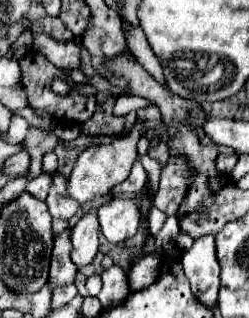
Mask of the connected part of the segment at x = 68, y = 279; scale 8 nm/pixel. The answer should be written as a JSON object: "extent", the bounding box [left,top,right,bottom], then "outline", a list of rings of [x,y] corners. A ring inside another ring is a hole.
{"extent":[49,228,77,288],"outline":[[[67,228],[63,234],[55,236],[55,248],[51,256],[51,272],[49,272],[49,288],[63,288],[71,286],[75,282],[77,266],[71,262],[71,228]]]}

